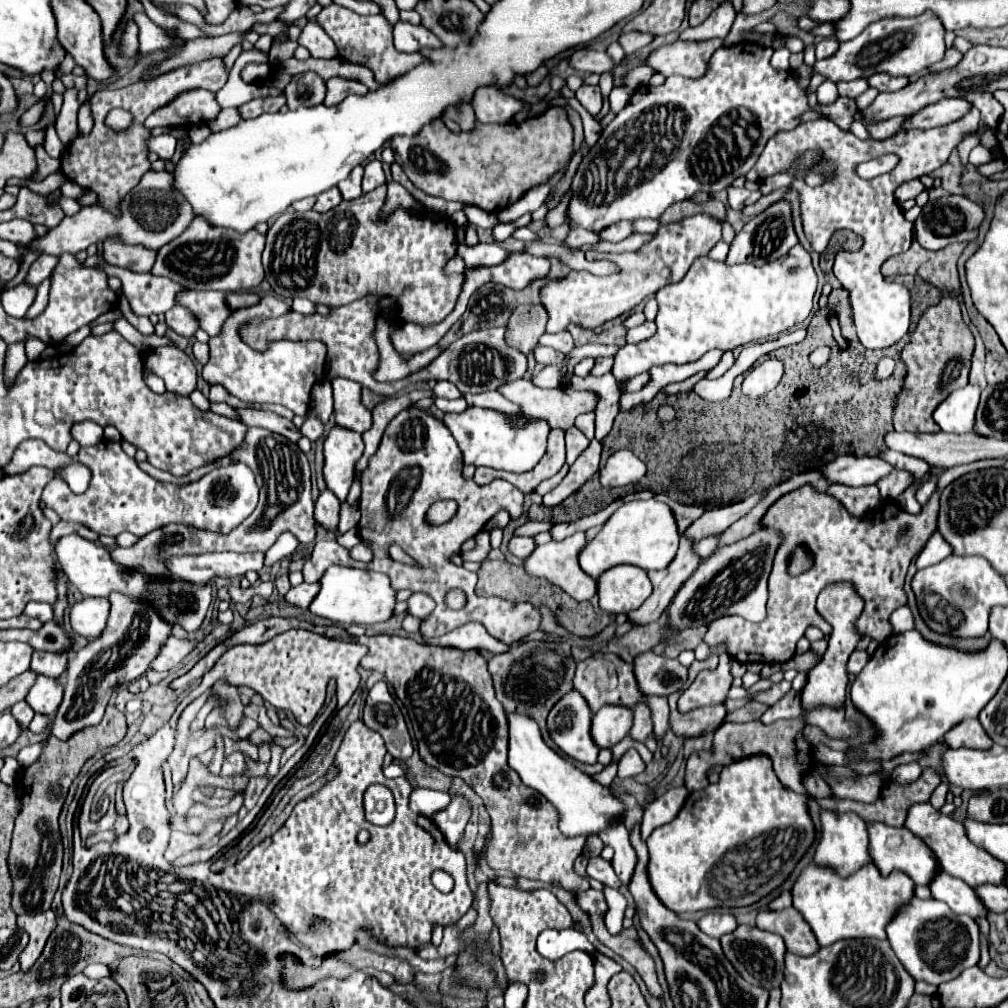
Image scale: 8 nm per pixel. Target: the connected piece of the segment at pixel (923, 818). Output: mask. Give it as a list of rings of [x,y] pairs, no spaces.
[[[929,802],[913,804],[907,810],[905,828],[911,830],[915,836],[919,836],[923,842],[927,842],[927,846],[937,856],[939,868],[945,870],[947,874],[951,874],[955,878],[961,878],[969,886],[979,886],[979,884],[987,884],[987,882],[989,884],[1003,884],[1005,874],[1007,874],[1005,864],[999,862],[997,858],[993,858],[989,852],[985,852],[985,850],[977,848],[975,844],[971,844],[971,840],[965,834],[965,826],[961,822],[953,820],[951,816],[941,814]]]

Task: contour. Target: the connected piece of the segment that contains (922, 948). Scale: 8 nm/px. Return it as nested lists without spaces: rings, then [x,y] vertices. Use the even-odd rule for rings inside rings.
[[[911,898],[911,904],[903,906],[885,930],[893,952],[915,980],[943,984],[979,962],[979,926],[973,918],[951,912],[939,900]]]

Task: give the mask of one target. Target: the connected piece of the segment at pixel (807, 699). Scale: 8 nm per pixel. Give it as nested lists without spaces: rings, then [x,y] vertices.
[[[831,584],[819,594],[817,610],[821,612],[821,616],[827,622],[831,622],[833,634],[829,636],[829,648],[827,648],[823,662],[819,662],[807,676],[807,684],[801,690],[801,706],[803,706],[803,710],[815,710],[819,706],[845,708],[845,694],[849,688],[847,660],[859,642],[859,636],[857,636],[853,624],[863,610],[863,600],[857,596],[857,592],[851,588],[851,584]]]

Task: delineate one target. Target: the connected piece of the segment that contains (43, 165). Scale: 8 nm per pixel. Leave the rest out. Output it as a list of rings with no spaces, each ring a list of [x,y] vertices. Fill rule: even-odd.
[[[41,146],[35,150],[35,154],[37,154],[37,164],[39,164],[39,168],[37,168],[37,174],[33,176],[33,180],[45,180],[49,174],[53,174],[55,170],[59,170],[59,160],[57,158],[51,158]]]

